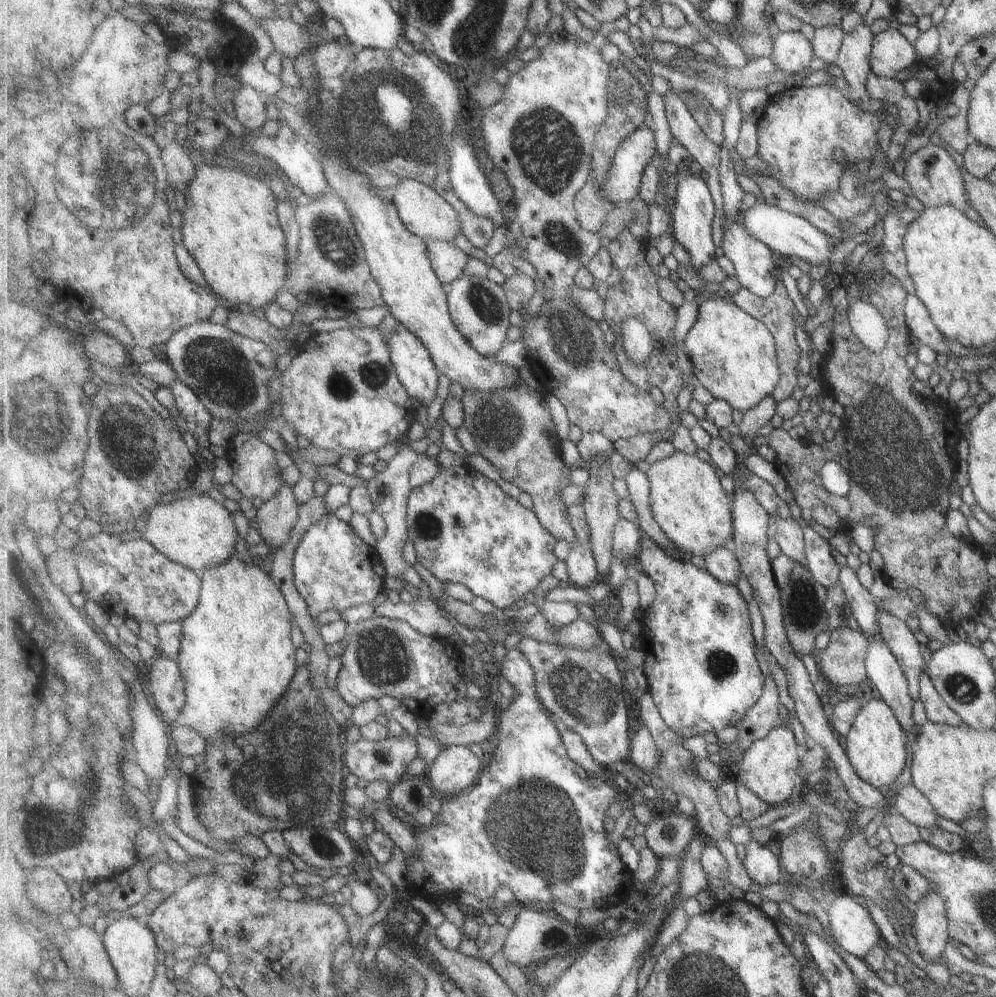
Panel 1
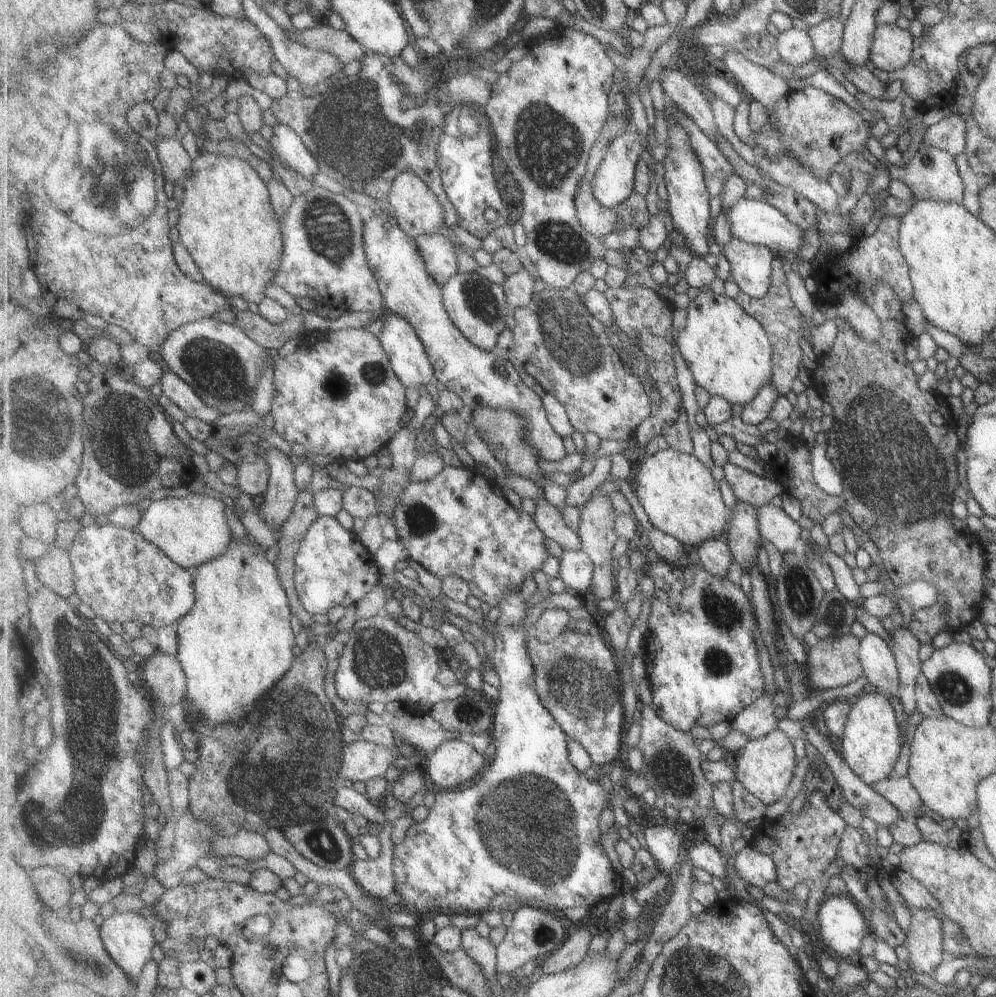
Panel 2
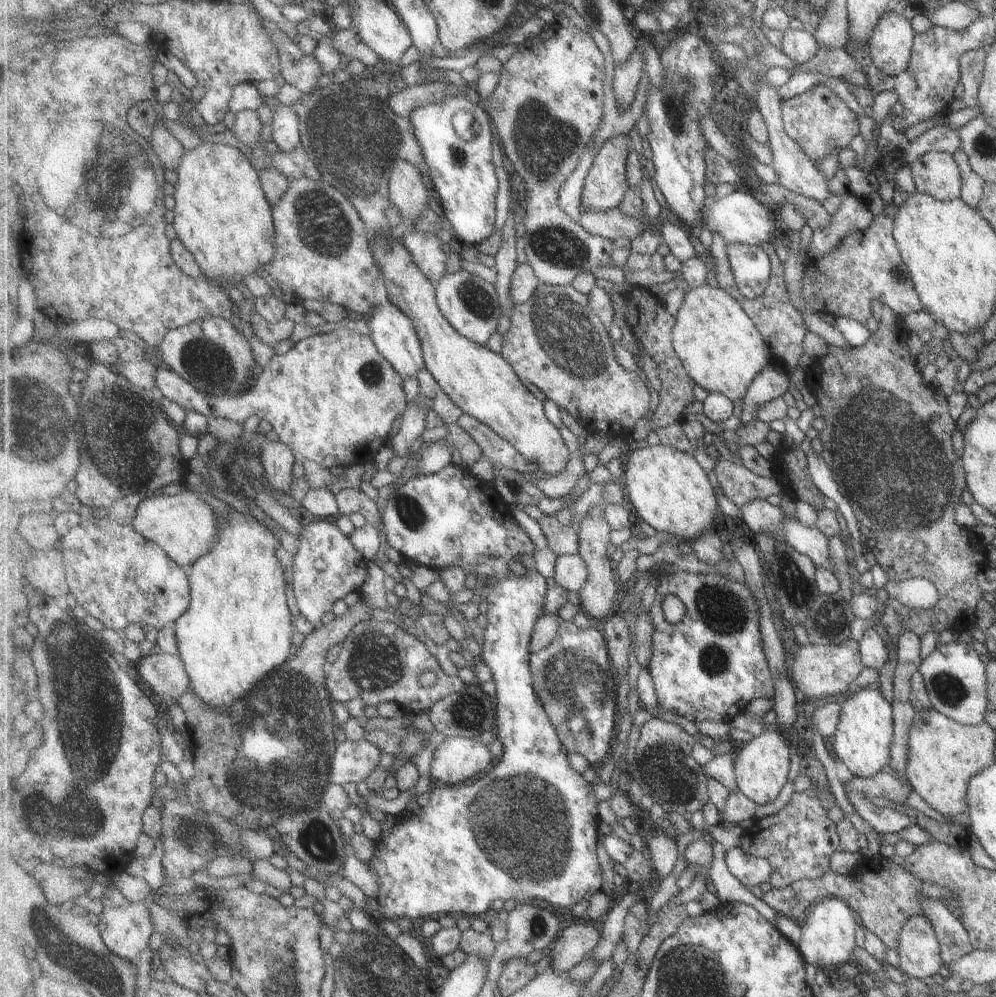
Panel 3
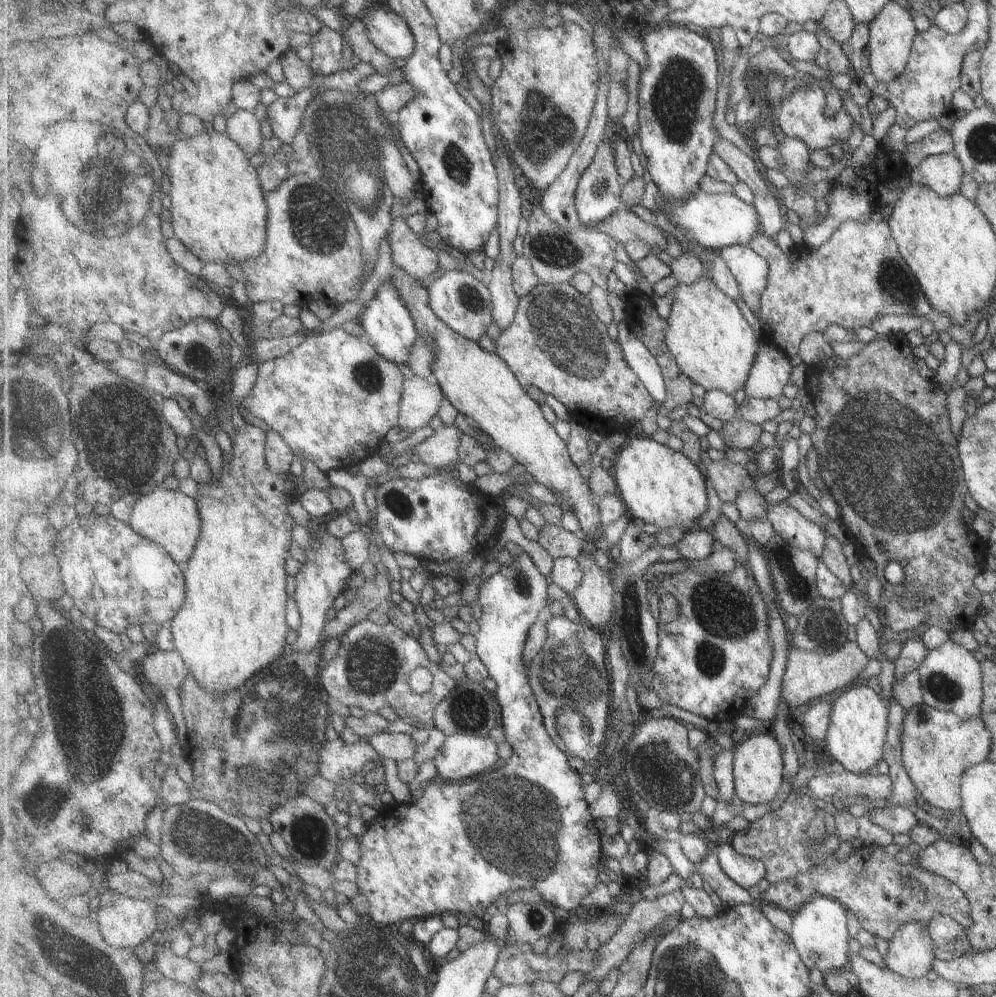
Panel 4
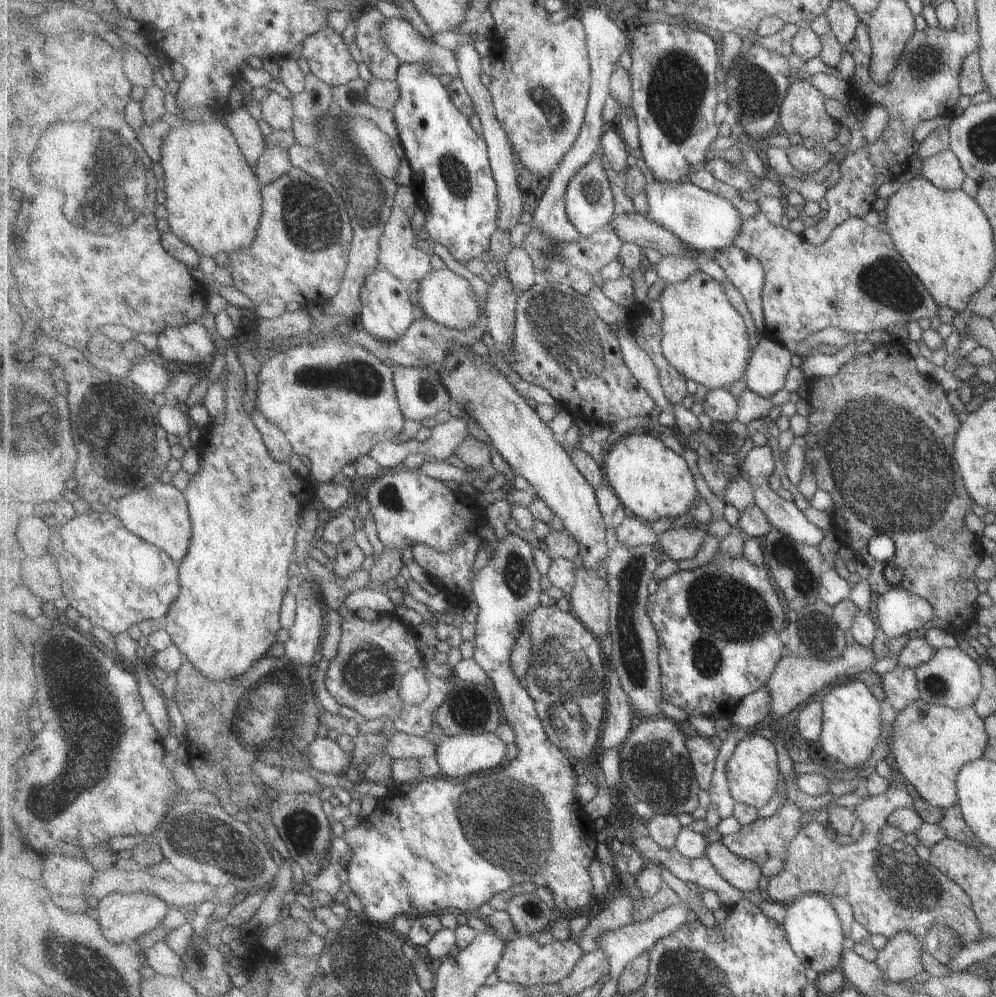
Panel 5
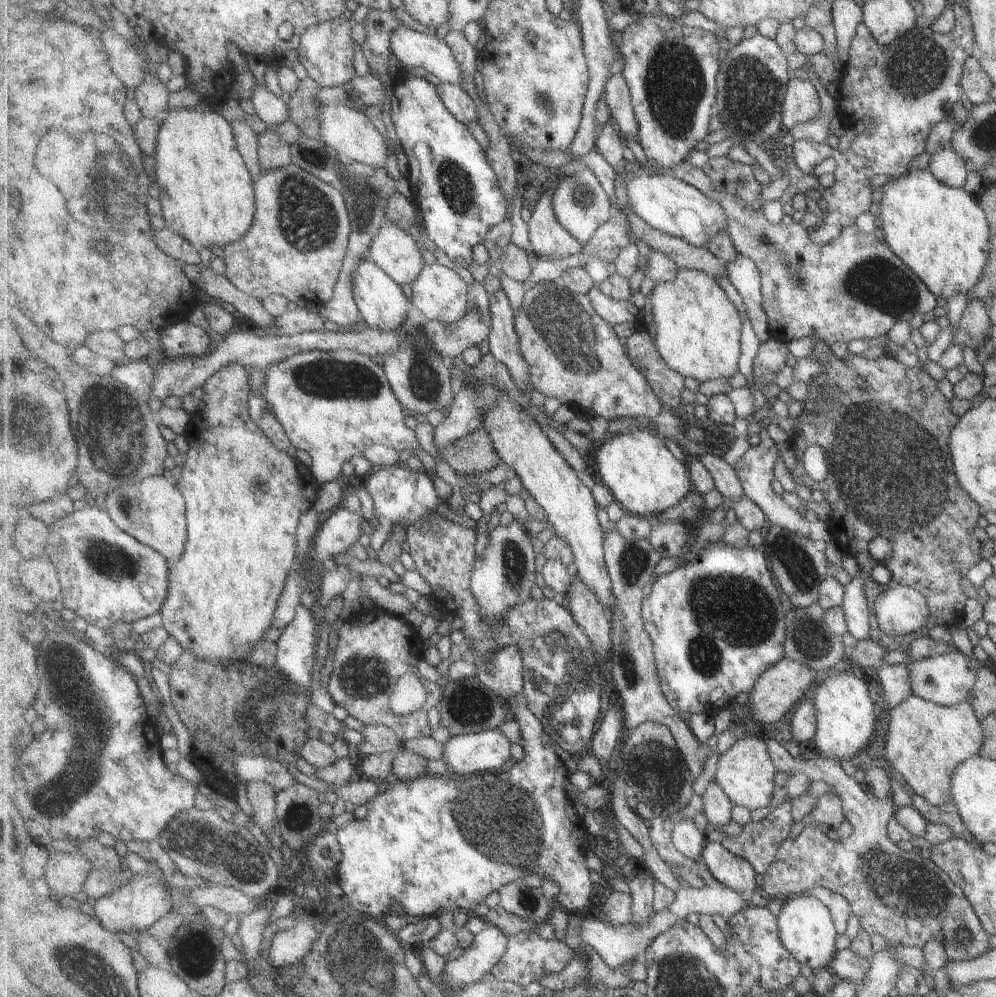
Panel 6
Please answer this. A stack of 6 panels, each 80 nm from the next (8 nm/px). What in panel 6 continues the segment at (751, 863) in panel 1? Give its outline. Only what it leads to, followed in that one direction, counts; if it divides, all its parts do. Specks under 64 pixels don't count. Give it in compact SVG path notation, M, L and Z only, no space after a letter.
M708 841L700 862L705 864L716 880L725 887L746 894L760 890L755 868L745 858L733 854L722 842Z

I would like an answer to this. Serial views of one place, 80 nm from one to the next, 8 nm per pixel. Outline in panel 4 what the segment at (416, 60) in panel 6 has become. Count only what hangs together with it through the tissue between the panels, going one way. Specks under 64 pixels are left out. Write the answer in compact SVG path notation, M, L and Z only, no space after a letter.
M367 5L361 16L366 19L371 42L392 59L408 60L417 52L414 32L395 11L388 11L385 5L376 8Z

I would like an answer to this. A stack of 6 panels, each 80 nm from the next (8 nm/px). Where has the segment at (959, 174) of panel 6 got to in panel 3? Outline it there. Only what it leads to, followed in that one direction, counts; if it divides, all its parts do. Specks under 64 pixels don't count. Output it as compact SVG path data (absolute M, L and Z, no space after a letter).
M924 152L909 167L911 182L918 193L940 201L959 197L959 170L949 153Z

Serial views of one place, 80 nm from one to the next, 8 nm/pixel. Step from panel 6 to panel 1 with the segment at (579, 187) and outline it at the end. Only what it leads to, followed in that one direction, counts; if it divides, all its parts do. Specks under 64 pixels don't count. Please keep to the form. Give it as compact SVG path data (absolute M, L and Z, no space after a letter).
M645 125L619 145L604 188L601 189L603 196L613 204L637 197L645 169L655 154L655 132Z

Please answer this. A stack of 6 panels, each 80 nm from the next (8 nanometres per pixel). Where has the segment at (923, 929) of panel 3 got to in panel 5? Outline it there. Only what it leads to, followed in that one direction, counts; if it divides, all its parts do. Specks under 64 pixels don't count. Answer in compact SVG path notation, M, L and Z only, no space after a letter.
M897 933L889 939L887 946L877 952L875 962L883 969L888 981L905 981L919 976L924 968L920 961L923 945L916 936Z

